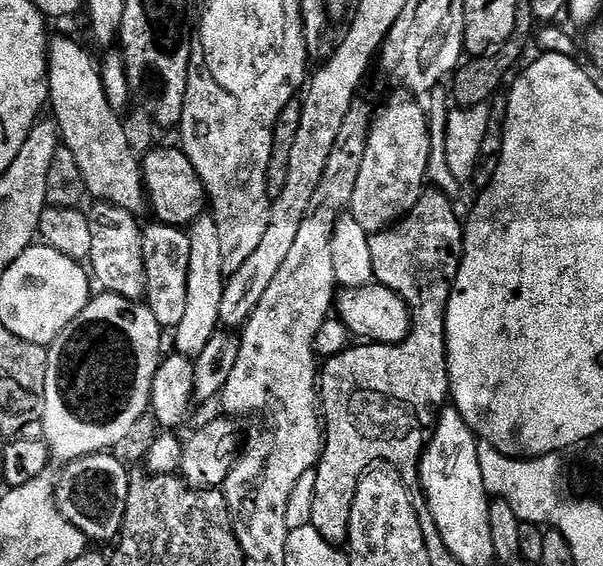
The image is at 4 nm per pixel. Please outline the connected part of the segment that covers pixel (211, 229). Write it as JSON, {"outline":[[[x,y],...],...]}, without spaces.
{"outline":[[[210,213],[197,217],[187,228],[190,237],[190,273],[186,281],[186,314],[174,328],[176,335],[175,354],[194,357],[210,345],[210,337],[218,334],[220,306],[226,276],[222,269],[222,248],[218,242],[218,225]]]}

